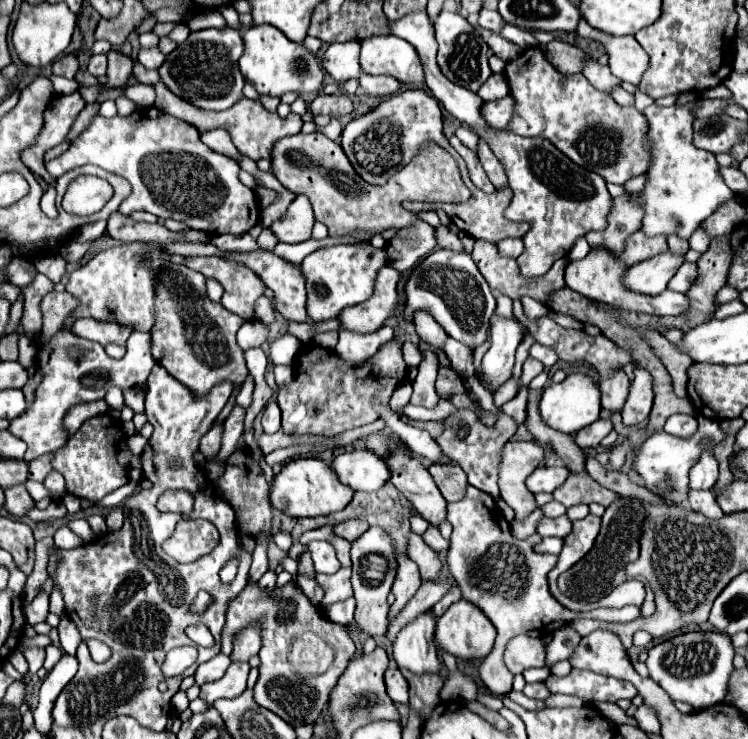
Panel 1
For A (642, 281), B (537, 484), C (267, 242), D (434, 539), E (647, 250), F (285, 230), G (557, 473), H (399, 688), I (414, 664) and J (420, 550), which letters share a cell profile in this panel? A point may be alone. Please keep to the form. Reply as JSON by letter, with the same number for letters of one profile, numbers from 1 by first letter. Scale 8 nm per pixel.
{"A":1,"B":2,"C":3,"D":4,"E":5,"F":6,"G":2,"H":7,"I":8,"J":9}

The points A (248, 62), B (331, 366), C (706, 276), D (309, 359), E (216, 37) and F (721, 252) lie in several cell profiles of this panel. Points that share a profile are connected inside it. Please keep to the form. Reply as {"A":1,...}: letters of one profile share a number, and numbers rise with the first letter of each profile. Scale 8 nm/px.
{"A":1,"B":2,"C":3,"D":2,"E":4,"F":3}

